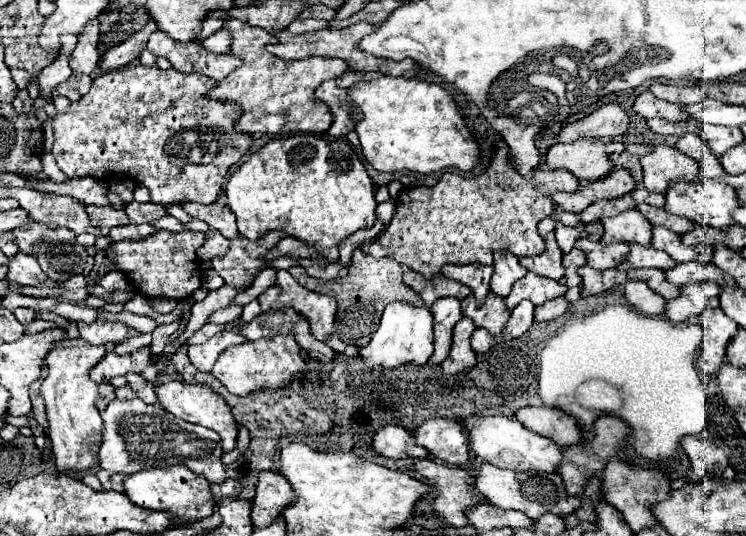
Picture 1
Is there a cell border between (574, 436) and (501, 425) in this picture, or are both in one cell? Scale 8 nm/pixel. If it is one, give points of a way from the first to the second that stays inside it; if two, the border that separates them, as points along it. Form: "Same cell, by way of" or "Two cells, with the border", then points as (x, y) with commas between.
Two cells, with the border (515, 415), (516, 419), (525, 428), (550, 438), (555, 444), (564, 449)

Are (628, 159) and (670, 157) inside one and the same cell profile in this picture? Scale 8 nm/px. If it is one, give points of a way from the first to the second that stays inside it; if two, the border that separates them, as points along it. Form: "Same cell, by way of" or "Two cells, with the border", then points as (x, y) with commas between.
Two cells, with the border (642, 187), (643, 175), (640, 159), (643, 156), (645, 156), (646, 153), (650, 152), (651, 147)

